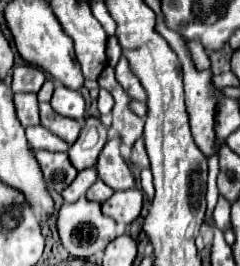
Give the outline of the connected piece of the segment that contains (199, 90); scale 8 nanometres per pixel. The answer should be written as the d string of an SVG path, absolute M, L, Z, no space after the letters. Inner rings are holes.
M162 17L156 19L156 31L168 41L168 45L174 49L174 53L182 61L182 69L184 69L184 91L186 91L186 111L188 111L188 117L190 117L190 129L192 129L192 135L194 135L194 141L196 141L198 149L204 155L212 155L212 151L214 151L214 139L216 139L216 133L214 133L214 113L216 113L216 107L218 107L218 93L210 85L212 73L210 71L198 71L194 67L194 63L190 61L190 53L186 51L182 35L178 35L176 31L169 29Z

